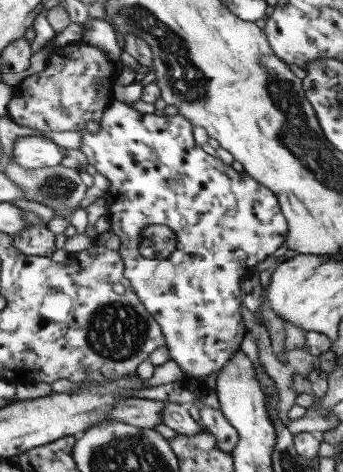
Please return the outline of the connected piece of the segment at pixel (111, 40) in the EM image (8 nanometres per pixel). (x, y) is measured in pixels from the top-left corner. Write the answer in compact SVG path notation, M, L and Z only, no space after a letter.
M91 18L88 20L90 28L86 30L86 33L83 36L82 41L86 42L89 46L95 46L96 48L106 50L106 54L110 56L110 60L118 66L118 74L115 76L115 79L120 74L120 70L123 67L121 63L121 53L125 51L125 48L121 48L121 44L119 44L119 40L117 40L117 34L115 34L115 28L104 19Z

